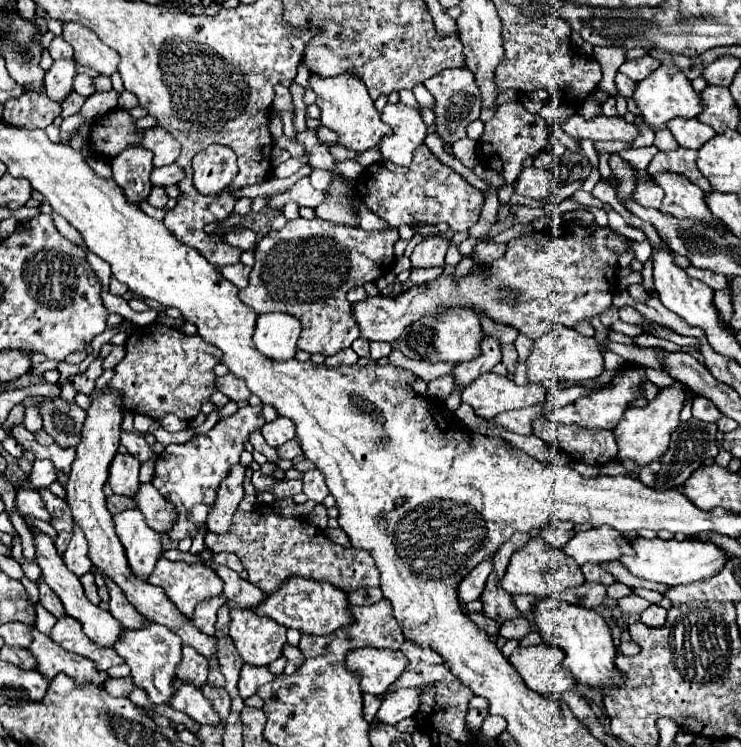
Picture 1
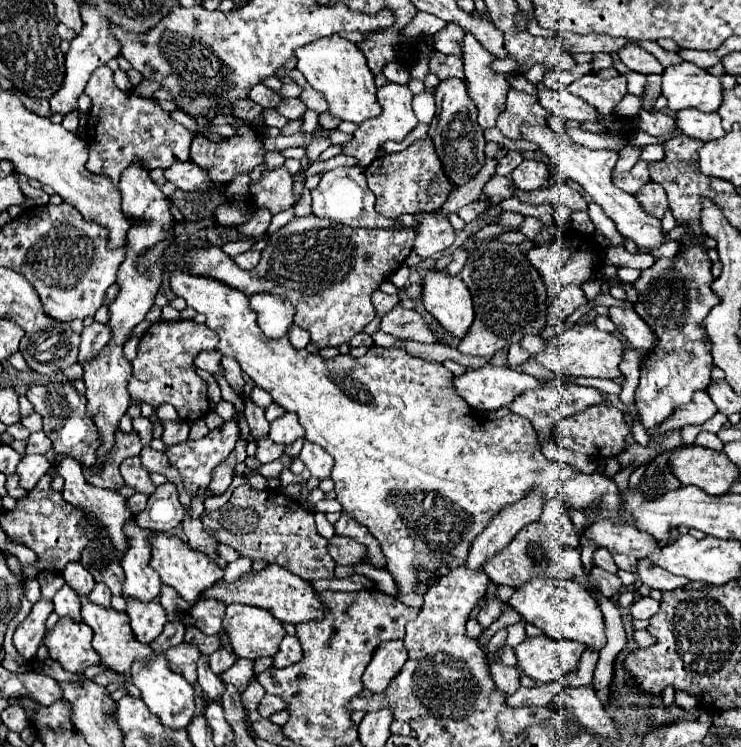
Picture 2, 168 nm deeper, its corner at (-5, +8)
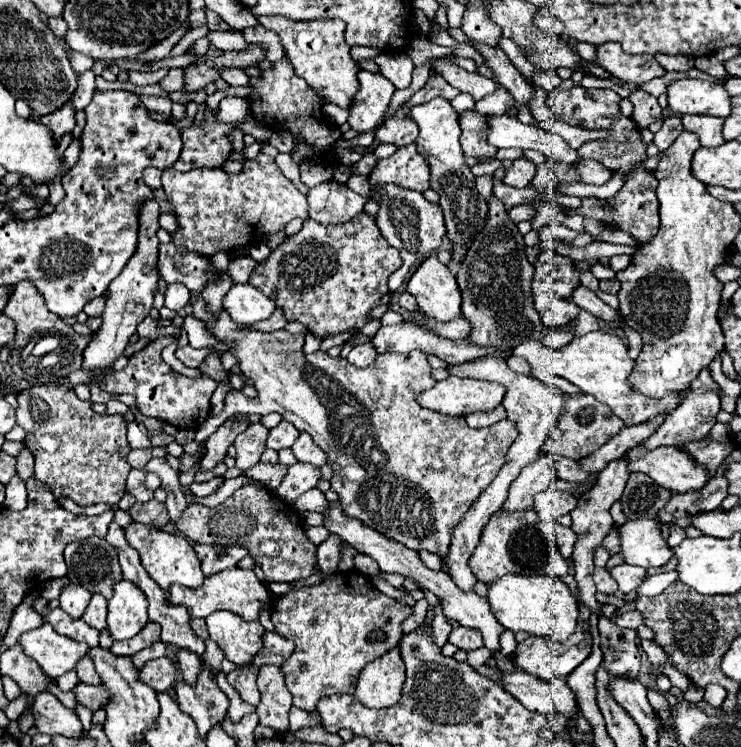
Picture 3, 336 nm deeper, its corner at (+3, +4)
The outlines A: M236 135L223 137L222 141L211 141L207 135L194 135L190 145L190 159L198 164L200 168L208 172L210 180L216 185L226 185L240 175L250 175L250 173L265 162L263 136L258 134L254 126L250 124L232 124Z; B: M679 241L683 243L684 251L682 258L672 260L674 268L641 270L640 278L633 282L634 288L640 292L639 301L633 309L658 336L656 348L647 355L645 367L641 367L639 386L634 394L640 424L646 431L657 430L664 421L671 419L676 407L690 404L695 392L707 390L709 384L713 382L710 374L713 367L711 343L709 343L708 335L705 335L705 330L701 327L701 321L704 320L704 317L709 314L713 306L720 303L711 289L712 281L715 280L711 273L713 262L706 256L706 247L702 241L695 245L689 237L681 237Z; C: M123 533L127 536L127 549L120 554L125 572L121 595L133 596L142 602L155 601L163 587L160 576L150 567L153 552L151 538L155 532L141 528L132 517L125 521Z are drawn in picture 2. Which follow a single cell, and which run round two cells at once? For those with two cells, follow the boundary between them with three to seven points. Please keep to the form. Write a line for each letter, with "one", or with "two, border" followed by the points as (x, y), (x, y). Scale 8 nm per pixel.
A: one
B: one
C: one

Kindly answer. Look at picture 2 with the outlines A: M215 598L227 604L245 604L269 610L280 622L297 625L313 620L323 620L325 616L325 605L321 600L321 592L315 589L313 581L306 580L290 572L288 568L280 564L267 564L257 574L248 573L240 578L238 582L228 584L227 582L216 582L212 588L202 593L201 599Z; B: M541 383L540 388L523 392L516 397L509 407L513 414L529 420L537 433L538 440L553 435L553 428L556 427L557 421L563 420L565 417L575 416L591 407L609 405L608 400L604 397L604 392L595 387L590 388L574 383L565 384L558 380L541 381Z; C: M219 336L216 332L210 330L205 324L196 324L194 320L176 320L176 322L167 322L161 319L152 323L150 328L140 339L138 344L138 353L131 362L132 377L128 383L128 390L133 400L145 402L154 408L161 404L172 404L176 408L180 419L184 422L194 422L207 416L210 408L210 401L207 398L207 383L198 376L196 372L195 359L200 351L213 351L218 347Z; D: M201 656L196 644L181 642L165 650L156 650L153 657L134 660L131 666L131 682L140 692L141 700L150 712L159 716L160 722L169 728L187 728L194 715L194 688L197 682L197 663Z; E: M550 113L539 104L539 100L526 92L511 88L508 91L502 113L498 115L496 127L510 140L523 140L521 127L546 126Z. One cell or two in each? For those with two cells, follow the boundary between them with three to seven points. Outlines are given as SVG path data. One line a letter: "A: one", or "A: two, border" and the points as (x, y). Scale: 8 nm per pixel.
A: one
B: one
C: one
D: two, border (164, 650), (174, 670), (192, 684)
E: one

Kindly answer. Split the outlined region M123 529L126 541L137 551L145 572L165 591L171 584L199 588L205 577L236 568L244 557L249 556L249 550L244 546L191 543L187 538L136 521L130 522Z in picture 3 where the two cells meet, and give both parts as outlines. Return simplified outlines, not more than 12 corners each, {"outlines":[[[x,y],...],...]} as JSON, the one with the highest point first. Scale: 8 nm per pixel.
{"outlines":[[[136,521],[123,529],[162,590],[199,588],[189,539]],[[193,543],[205,577],[236,568],[249,550]]]}

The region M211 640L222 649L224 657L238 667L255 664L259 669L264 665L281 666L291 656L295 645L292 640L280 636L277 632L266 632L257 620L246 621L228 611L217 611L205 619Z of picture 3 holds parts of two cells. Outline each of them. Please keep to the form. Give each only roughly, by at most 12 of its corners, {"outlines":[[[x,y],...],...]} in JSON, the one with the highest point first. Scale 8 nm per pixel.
{"outlines":[[[228,611],[205,619],[211,640],[238,667],[252,663],[265,628]],[[264,632],[252,659],[259,669],[281,666],[295,645],[277,632]]]}

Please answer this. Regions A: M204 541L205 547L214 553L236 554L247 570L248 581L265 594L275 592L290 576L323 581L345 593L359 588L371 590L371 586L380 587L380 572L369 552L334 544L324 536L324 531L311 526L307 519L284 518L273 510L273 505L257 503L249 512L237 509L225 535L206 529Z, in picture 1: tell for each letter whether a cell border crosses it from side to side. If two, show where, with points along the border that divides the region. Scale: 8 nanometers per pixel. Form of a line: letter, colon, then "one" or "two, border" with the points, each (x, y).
A: one

